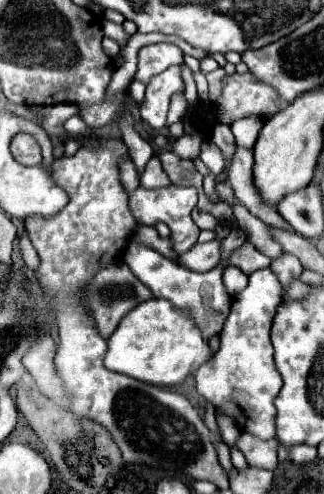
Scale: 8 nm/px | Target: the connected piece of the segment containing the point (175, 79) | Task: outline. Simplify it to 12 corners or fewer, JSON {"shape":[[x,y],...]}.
{"shape":[[180,66],[154,76],[140,106],[142,120],[164,128],[170,100],[184,92]]}

